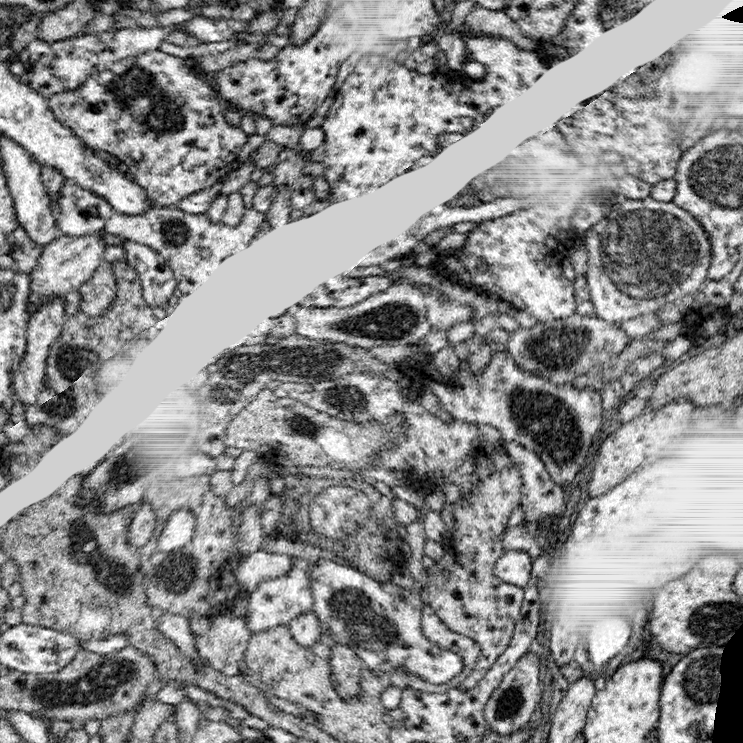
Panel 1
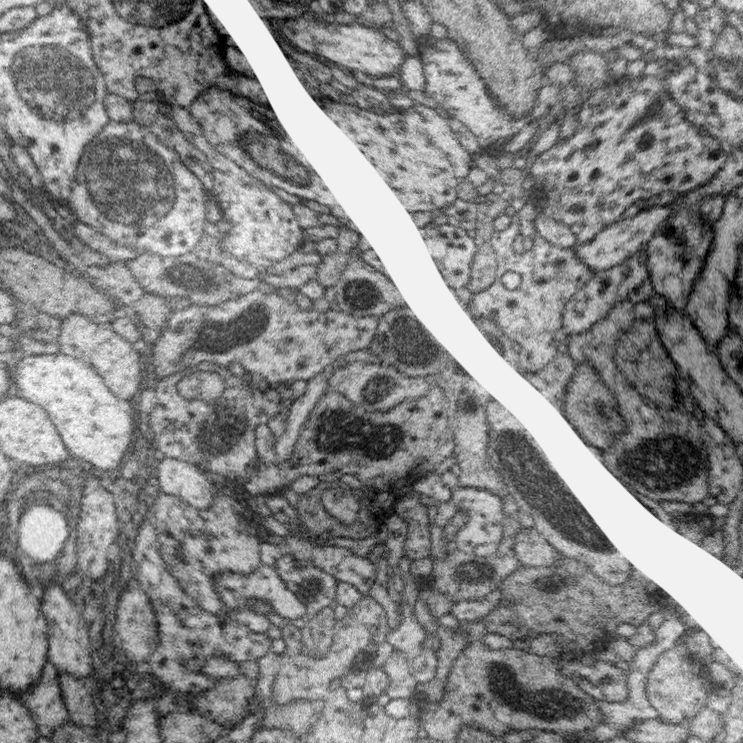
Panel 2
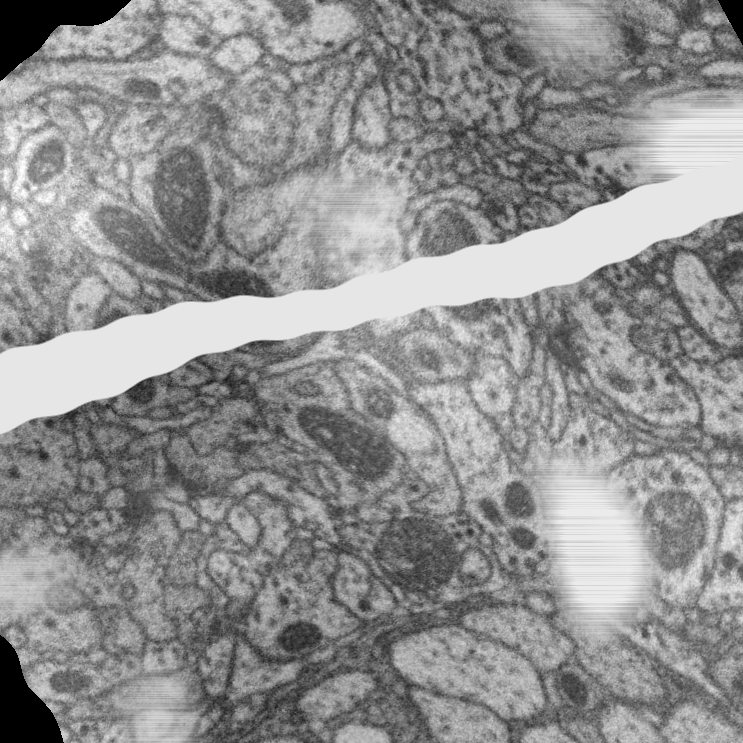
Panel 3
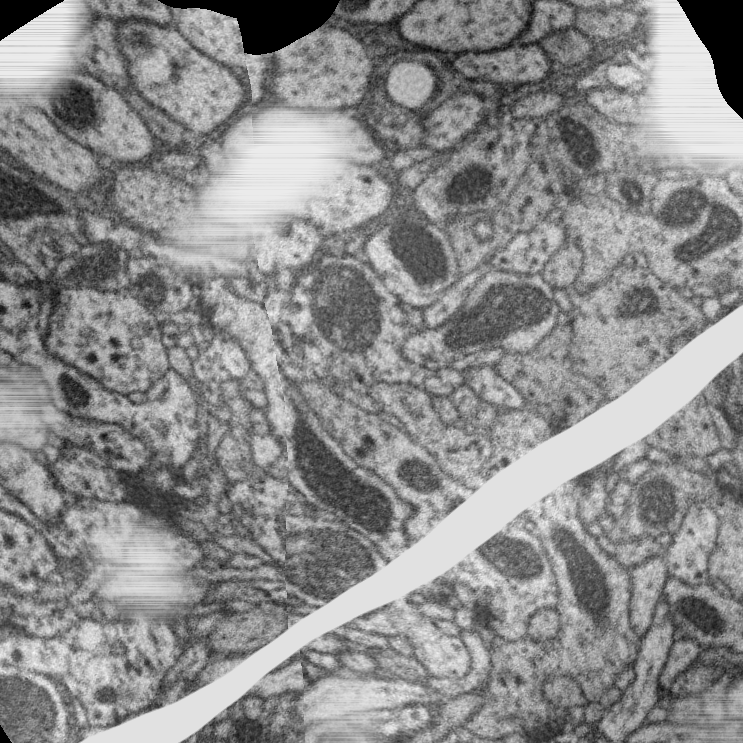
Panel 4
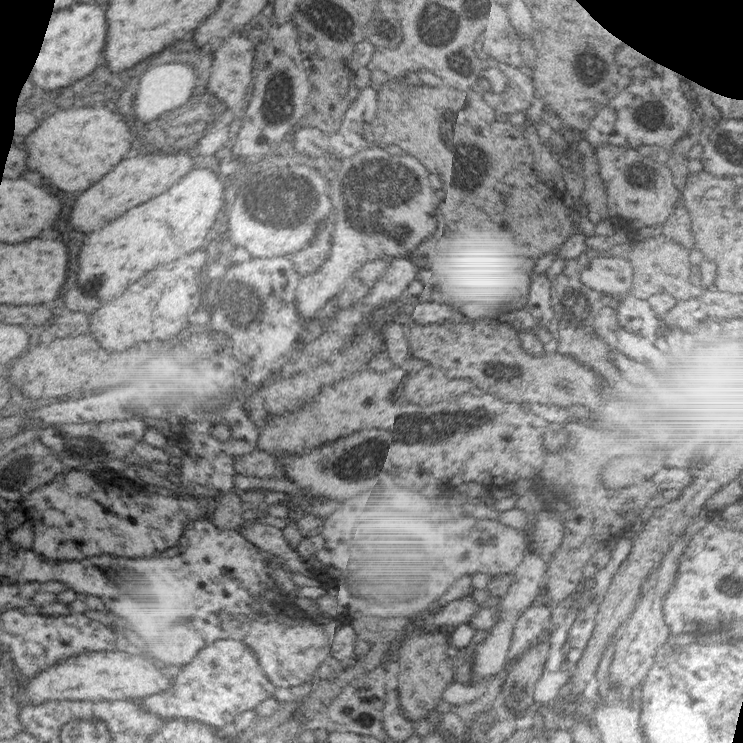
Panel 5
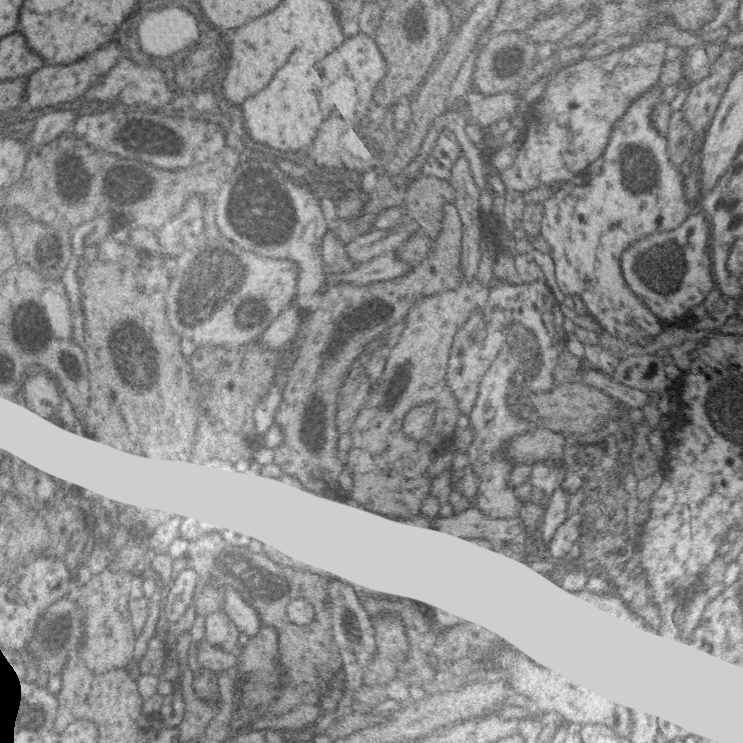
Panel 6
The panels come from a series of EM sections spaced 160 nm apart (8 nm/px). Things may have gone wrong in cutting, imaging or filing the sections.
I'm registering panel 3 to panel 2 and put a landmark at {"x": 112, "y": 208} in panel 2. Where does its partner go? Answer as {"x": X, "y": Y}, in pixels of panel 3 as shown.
{"x": 663, "y": 562}

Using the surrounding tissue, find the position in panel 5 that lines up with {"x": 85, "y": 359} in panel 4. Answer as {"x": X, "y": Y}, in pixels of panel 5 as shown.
{"x": 93, "y": 539}

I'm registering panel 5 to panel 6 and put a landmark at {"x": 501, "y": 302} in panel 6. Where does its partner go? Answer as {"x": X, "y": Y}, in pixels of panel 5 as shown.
{"x": 351, "y": 513}

